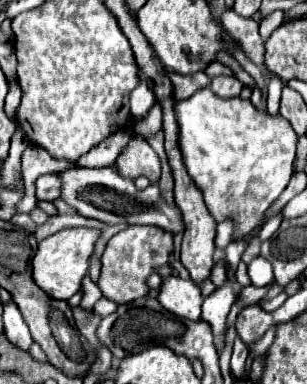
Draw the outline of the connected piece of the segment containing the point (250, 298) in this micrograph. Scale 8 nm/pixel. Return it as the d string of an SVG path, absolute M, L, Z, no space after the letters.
M254 285L244 287L244 289L242 289L242 295L236 299L236 303L234 303L234 307L232 307L230 315L228 315L228 325L234 325L236 315L238 315L238 311L240 311L242 307L246 307L246 305L254 305L254 303L258 303L260 299L264 299L266 293L268 293L268 289L270 289L270 285L268 285L268 287L262 287L262 289L254 287Z

